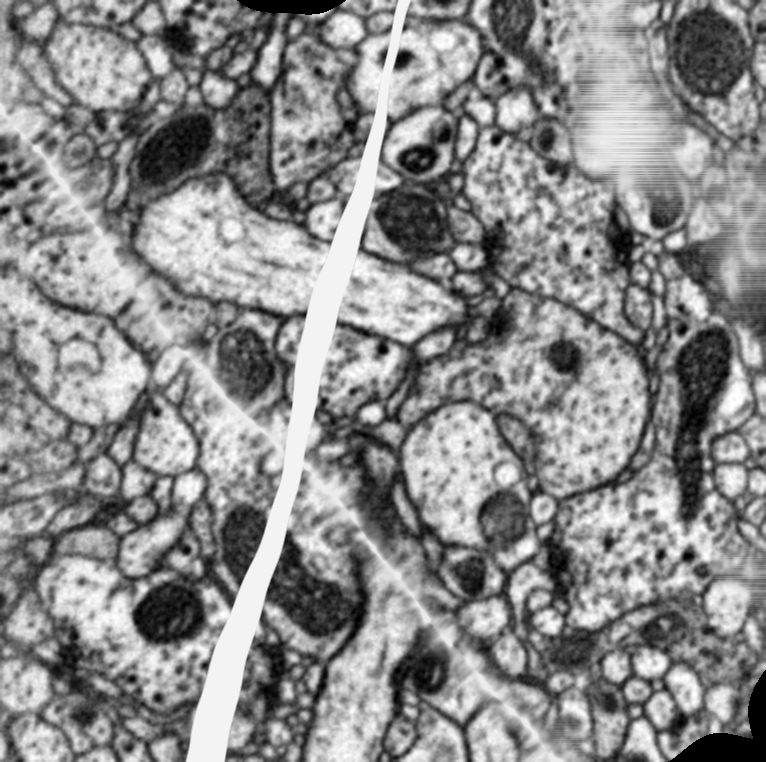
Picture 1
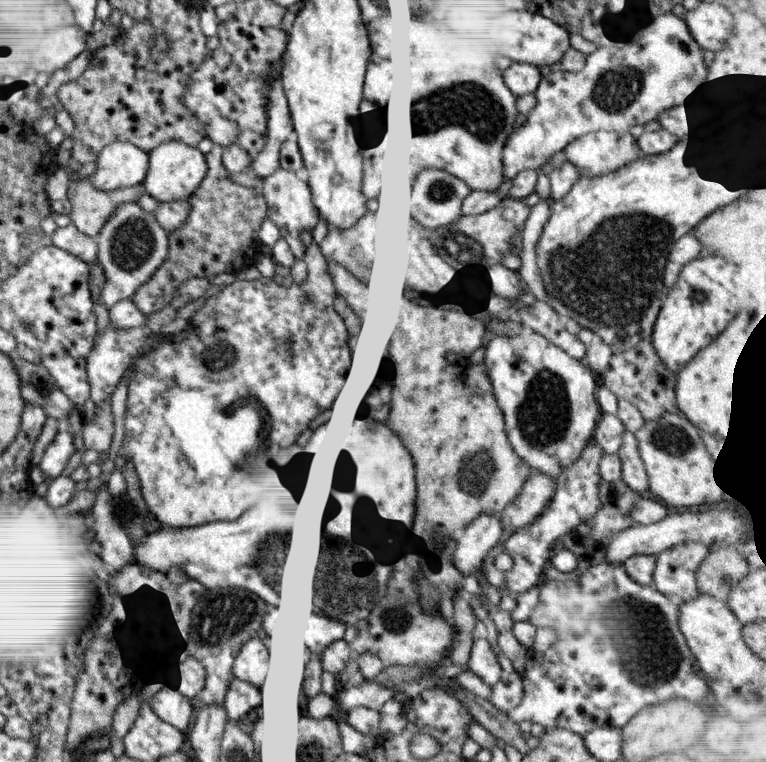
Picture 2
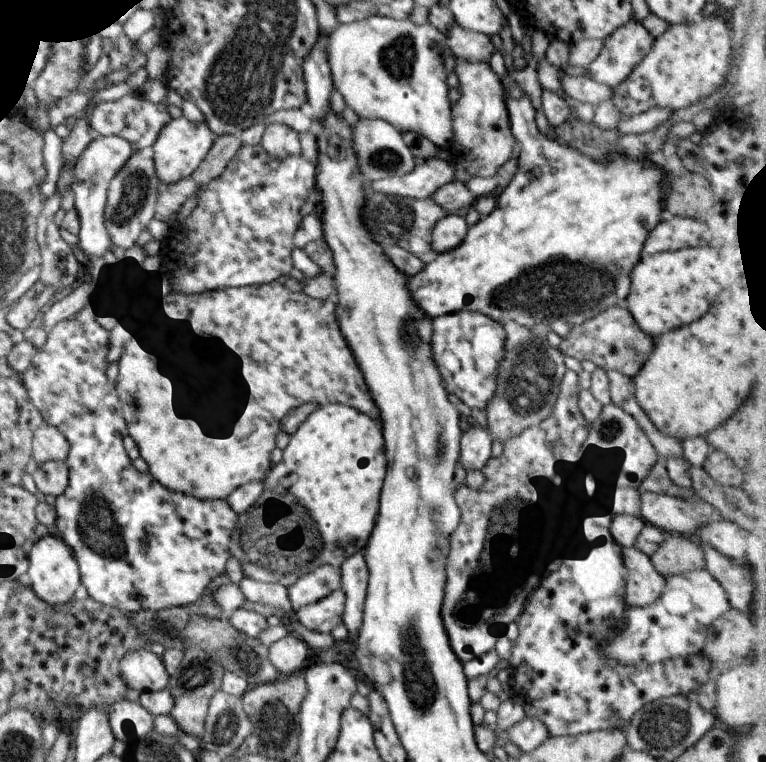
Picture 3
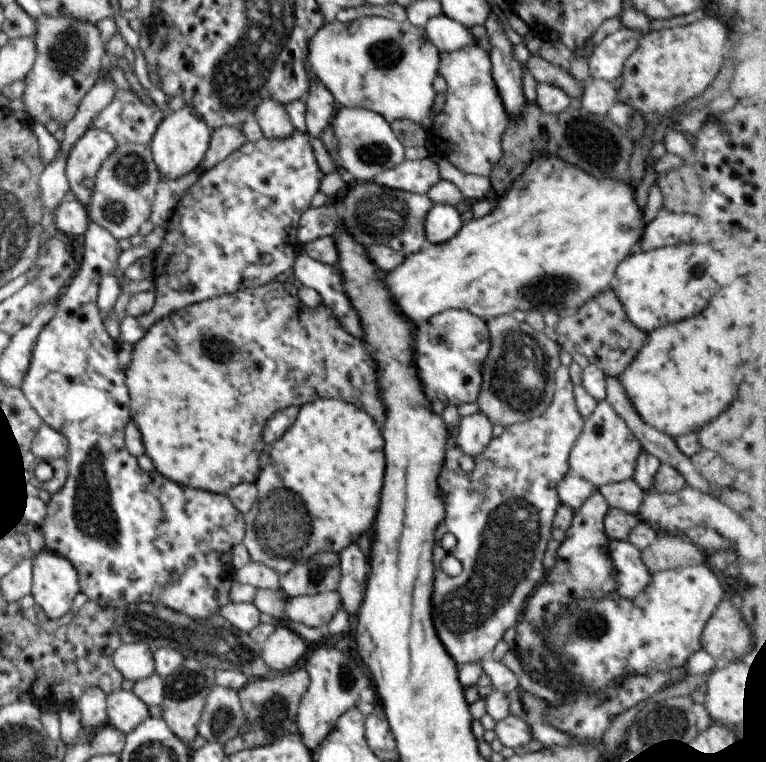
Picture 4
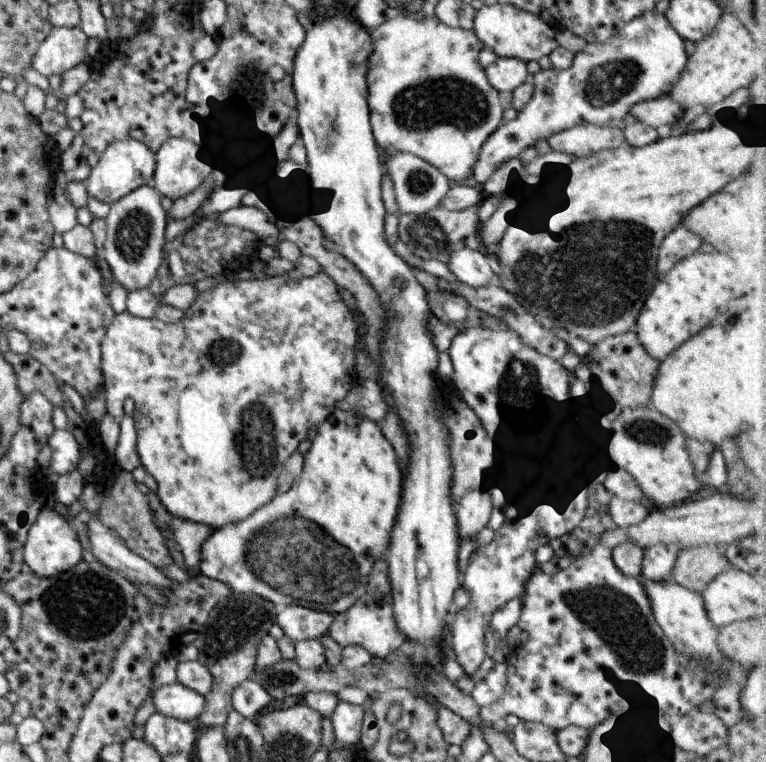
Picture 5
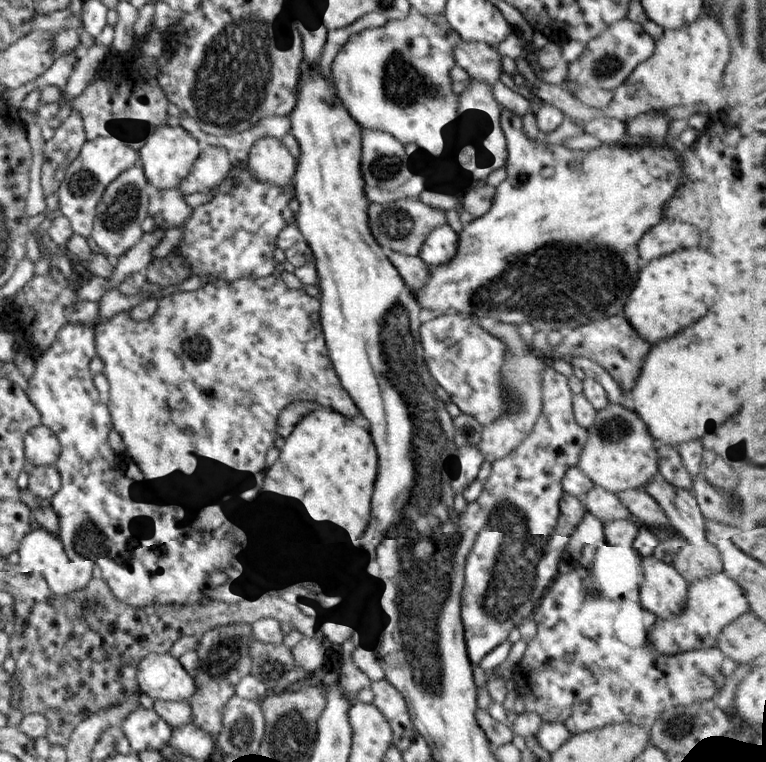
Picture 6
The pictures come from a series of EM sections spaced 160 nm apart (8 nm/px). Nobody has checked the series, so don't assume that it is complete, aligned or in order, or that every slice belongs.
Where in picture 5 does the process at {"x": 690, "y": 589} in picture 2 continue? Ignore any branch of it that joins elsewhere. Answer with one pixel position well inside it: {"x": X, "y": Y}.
{"x": 659, "y": 561}

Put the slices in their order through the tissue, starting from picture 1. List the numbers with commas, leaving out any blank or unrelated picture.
1, 4, 3, 6, 5, 2

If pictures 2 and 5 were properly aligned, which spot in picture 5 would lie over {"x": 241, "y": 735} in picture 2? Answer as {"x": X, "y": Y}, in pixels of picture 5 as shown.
{"x": 257, "y": 737}

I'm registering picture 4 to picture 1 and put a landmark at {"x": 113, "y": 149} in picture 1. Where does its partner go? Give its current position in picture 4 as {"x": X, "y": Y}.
{"x": 650, "y": 146}

